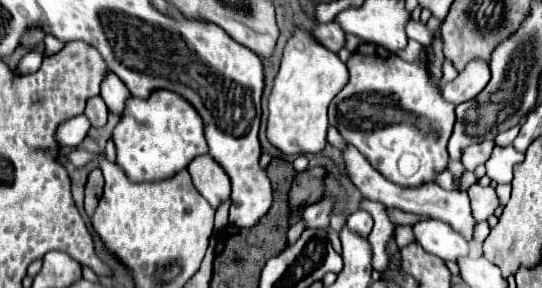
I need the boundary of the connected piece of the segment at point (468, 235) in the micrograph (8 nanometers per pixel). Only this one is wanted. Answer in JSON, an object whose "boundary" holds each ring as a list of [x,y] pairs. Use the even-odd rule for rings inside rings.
{"boundary":[[[348,146],[348,150],[344,150],[344,160],[346,160],[346,170],[348,176],[352,178],[352,182],[358,186],[358,190],[368,198],[368,200],[378,200],[390,208],[398,208],[402,212],[410,212],[410,214],[418,214],[418,216],[430,216],[430,218],[438,218],[446,224],[450,224],[456,232],[460,232],[468,242],[474,238],[474,226],[476,220],[472,216],[470,210],[470,202],[468,202],[468,194],[466,192],[454,192],[454,190],[444,190],[442,186],[436,184],[424,184],[420,188],[400,188],[396,184],[392,184],[390,180],[386,180],[384,176],[380,176],[380,172],[376,172],[354,146]]]}

